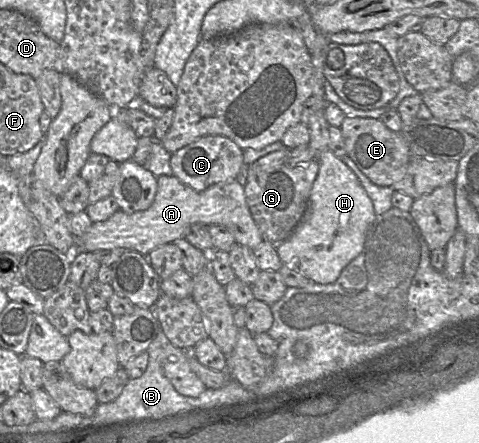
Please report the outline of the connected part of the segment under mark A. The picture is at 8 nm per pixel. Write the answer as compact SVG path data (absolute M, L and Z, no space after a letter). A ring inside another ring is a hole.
M163 175L157 178L156 196L148 209L135 213L118 210L107 220L93 223L81 238L77 238L77 247L87 252L125 248L148 255L163 244L184 238L194 223L224 225L231 230L236 243L252 250L263 241L246 202L244 185L238 179L196 191L174 175Z

